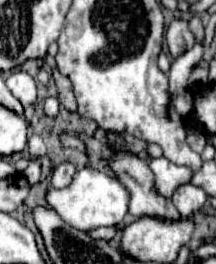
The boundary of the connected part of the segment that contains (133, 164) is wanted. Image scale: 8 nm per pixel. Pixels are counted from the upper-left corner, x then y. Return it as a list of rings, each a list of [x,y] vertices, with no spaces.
[[[106,131],[106,143],[108,147],[112,149],[110,157],[108,157],[108,169],[114,173],[114,177],[118,177],[118,181],[122,181],[122,185],[126,185],[128,193],[130,193],[130,205],[128,205],[128,211],[134,215],[134,217],[144,217],[144,215],[150,215],[150,217],[164,217],[164,219],[178,219],[180,213],[178,209],[172,205],[170,199],[162,197],[156,187],[154,187],[154,173],[152,169],[148,167],[148,159],[142,159],[138,155],[134,155],[128,145],[126,145],[126,139],[122,137],[122,133],[114,133],[114,131]]]

